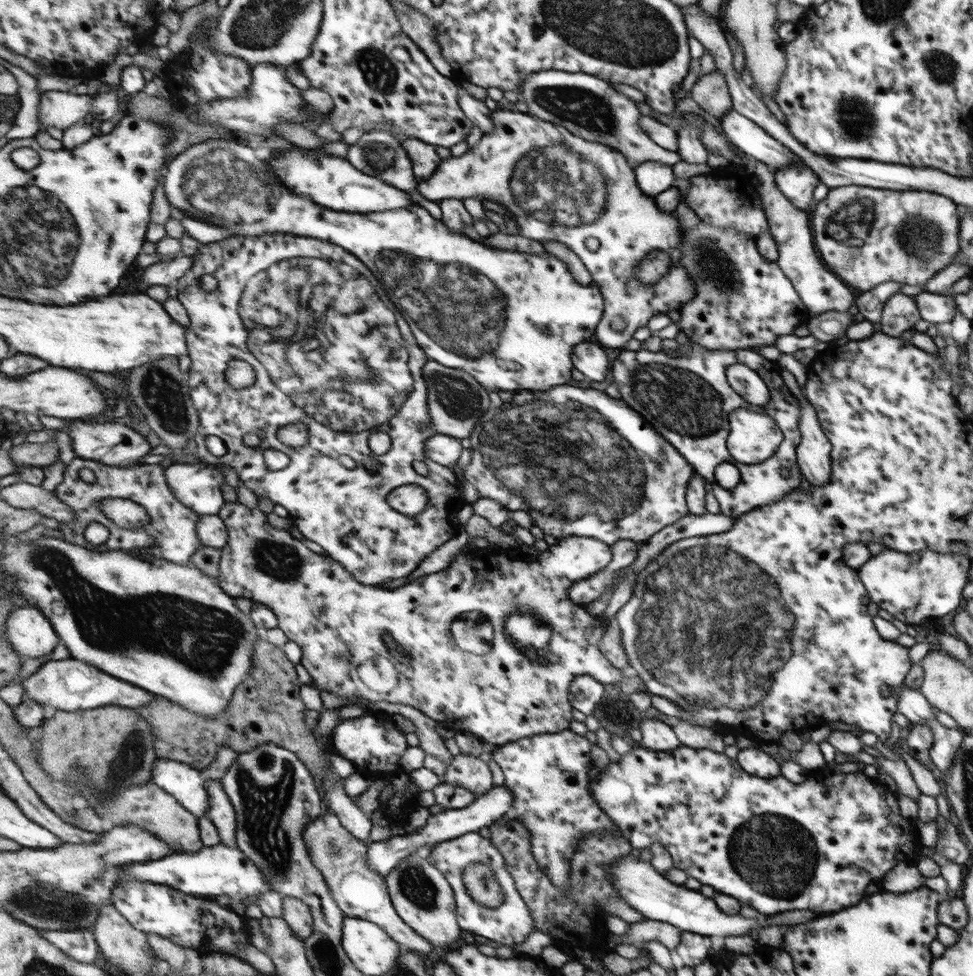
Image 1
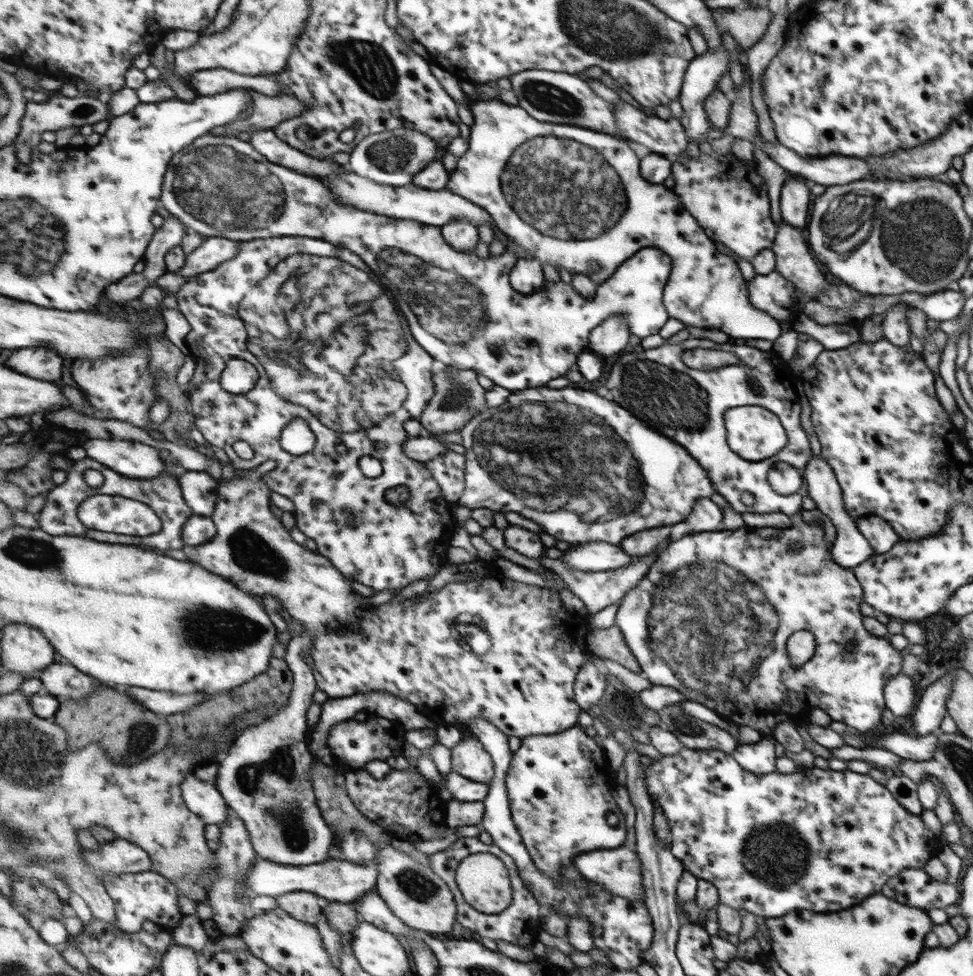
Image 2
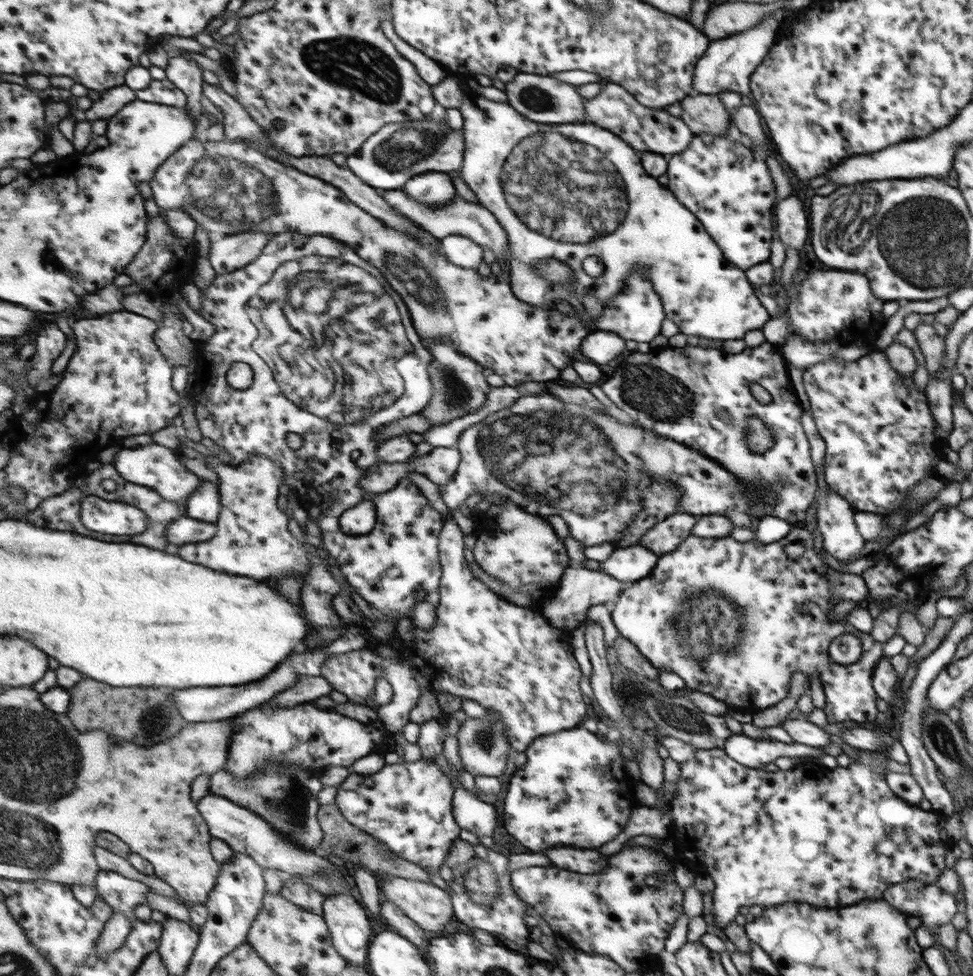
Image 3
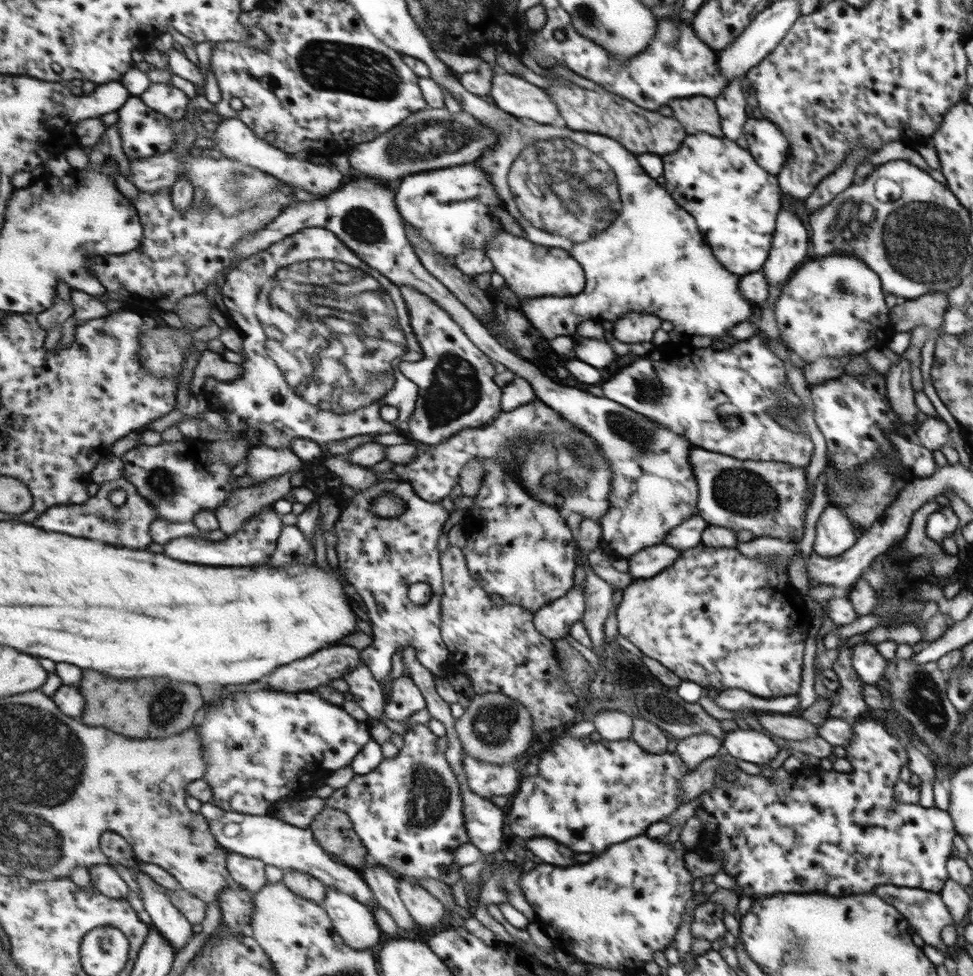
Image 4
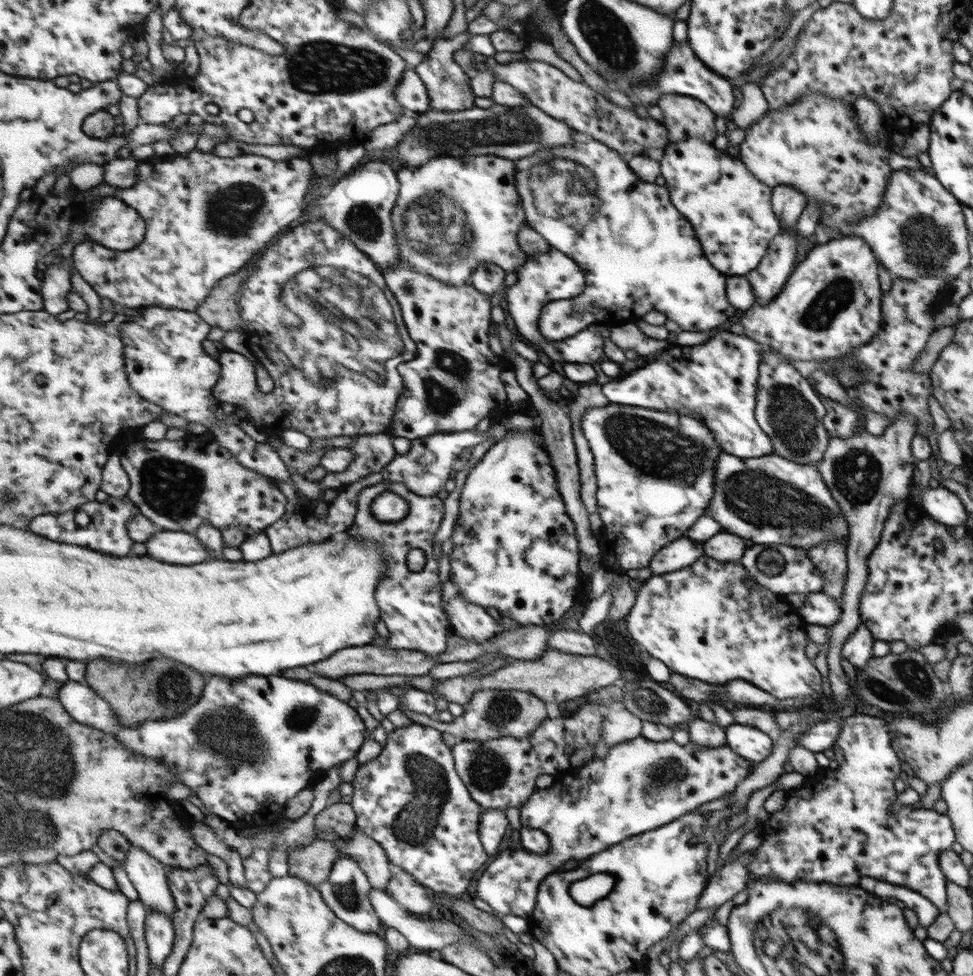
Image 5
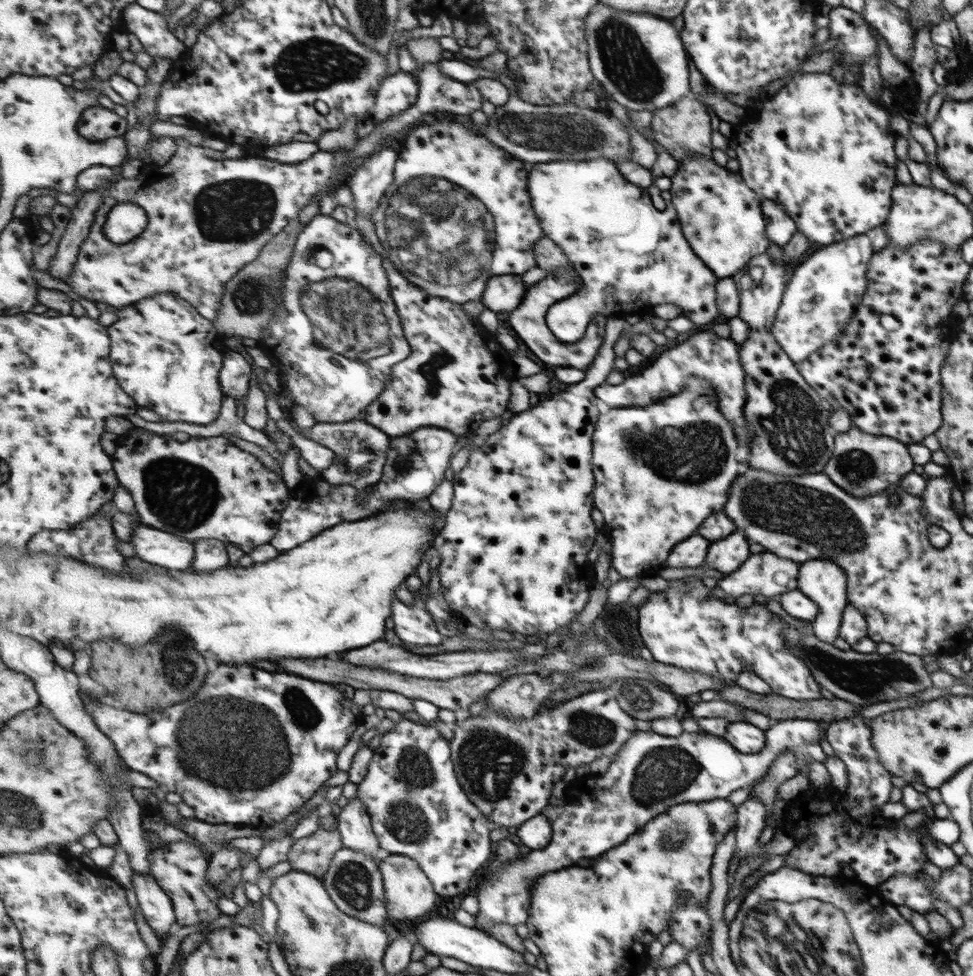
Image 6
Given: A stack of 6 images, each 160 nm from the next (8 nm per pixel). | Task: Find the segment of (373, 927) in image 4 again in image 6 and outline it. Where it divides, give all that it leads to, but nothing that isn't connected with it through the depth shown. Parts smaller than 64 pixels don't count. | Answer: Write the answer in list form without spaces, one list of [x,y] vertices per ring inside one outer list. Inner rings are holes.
[[[344,847],[337,852],[332,866],[326,873],[322,880],[323,884],[343,912],[374,925],[382,925],[387,922],[388,908],[384,878],[380,866],[375,862],[375,857]]]

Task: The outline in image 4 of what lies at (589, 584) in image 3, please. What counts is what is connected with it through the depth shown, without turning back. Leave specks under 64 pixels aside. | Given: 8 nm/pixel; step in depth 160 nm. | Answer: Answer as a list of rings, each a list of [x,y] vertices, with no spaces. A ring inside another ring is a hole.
[[[583,584],[581,587],[573,586],[563,598],[547,604],[535,614],[535,628],[543,633],[543,636],[555,642],[563,639],[570,626],[583,617],[582,586]]]

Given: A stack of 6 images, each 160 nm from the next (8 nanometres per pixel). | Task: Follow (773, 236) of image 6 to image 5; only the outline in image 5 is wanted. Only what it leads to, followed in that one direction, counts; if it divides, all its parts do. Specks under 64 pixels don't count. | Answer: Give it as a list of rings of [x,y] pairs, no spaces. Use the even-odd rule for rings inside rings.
[[[778,184],[772,188],[772,192],[770,203],[773,205],[774,215],[777,216],[779,224],[783,226],[797,224],[807,205],[804,194],[788,184]]]

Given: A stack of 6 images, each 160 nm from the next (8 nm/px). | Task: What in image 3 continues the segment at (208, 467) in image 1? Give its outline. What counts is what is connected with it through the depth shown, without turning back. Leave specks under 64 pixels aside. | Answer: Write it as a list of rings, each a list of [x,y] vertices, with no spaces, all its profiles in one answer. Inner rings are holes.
[[[201,480],[201,486],[191,495],[187,507],[191,518],[217,523],[223,508],[217,484]]]

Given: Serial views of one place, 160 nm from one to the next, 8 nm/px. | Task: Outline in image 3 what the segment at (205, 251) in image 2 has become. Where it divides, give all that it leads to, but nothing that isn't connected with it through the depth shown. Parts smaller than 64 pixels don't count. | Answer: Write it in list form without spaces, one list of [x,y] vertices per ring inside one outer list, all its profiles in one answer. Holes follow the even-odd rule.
[[[249,231],[225,235],[220,241],[211,243],[208,255],[215,275],[235,272],[251,264],[273,237],[273,233]]]

